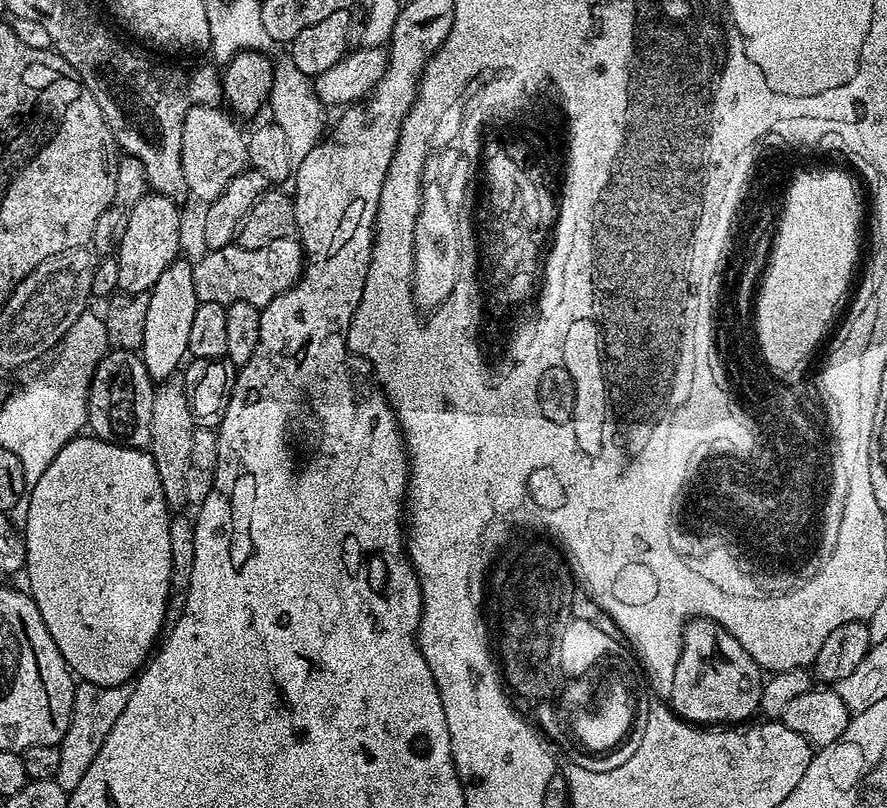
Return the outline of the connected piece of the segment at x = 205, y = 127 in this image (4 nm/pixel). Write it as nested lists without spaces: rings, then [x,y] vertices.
[[[193,104],[184,116],[182,126],[182,174],[186,178],[186,192],[190,197],[203,202],[217,200],[230,186],[230,178],[249,167],[248,142],[245,133],[240,133],[240,128],[223,112],[223,107],[211,104]]]

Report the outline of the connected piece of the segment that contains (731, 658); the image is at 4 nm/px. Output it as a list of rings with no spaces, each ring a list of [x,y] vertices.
[[[697,616],[684,627],[670,707],[682,719],[701,726],[748,722],[755,717],[752,715],[760,712],[760,695],[765,681],[761,668],[752,661],[734,634],[726,631],[716,620]]]

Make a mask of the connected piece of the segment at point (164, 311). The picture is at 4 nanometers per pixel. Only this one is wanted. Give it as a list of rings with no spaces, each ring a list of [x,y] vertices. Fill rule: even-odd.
[[[178,258],[170,266],[166,266],[166,274],[158,278],[158,282],[148,293],[146,334],[139,346],[139,351],[143,355],[144,365],[152,375],[153,381],[163,382],[173,375],[181,367],[188,351],[190,326],[194,322],[194,310],[198,303],[194,294],[194,278],[191,274],[192,264],[184,261],[184,258]]]

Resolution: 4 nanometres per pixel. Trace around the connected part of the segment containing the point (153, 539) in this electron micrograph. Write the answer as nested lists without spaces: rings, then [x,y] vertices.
[[[81,434],[77,436],[75,440],[71,440],[66,446],[62,446],[62,450],[58,450],[54,462],[50,462],[50,466],[46,466],[46,474],[42,474],[42,478],[38,478],[38,482],[31,485],[30,491],[26,496],[26,504],[27,500],[28,517],[24,520],[24,528],[22,527],[24,545],[26,546],[26,558],[24,559],[24,563],[26,565],[26,573],[28,572],[28,585],[26,585],[26,588],[32,600],[38,606],[38,614],[42,614],[42,618],[46,622],[46,630],[50,630],[50,638],[54,638],[54,642],[58,646],[62,658],[68,663],[69,668],[72,669],[73,673],[75,673],[81,681],[89,684],[97,684],[98,686],[128,684],[129,681],[137,675],[138,670],[143,669],[146,661],[153,655],[154,649],[161,639],[162,629],[165,627],[164,615],[168,609],[168,591],[172,588],[172,571],[170,570],[170,526],[168,525],[170,506],[164,497],[164,491],[162,490],[160,479],[158,478],[158,466],[154,466],[154,458],[152,457],[151,451],[143,448],[124,448],[120,444],[107,444],[105,440],[97,440],[96,437],[91,434]]]

